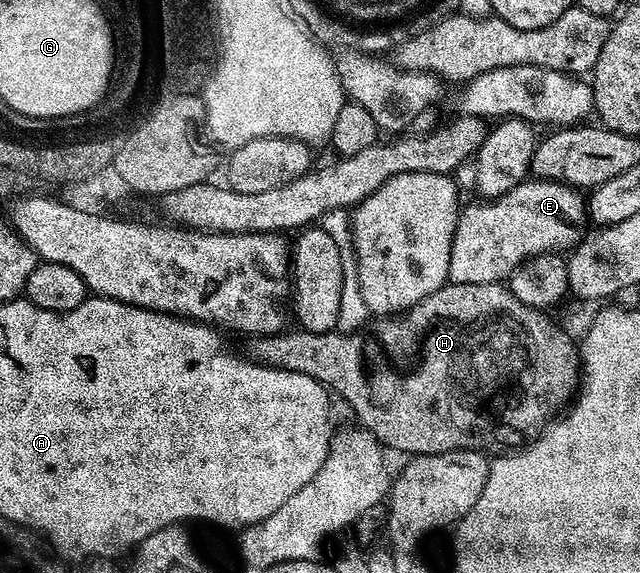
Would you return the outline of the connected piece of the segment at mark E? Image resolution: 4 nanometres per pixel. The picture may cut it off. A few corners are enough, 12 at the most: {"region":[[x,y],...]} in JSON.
{"region":[[524,180],[464,205],[451,282],[502,283],[567,252],[589,215],[574,186]]}

